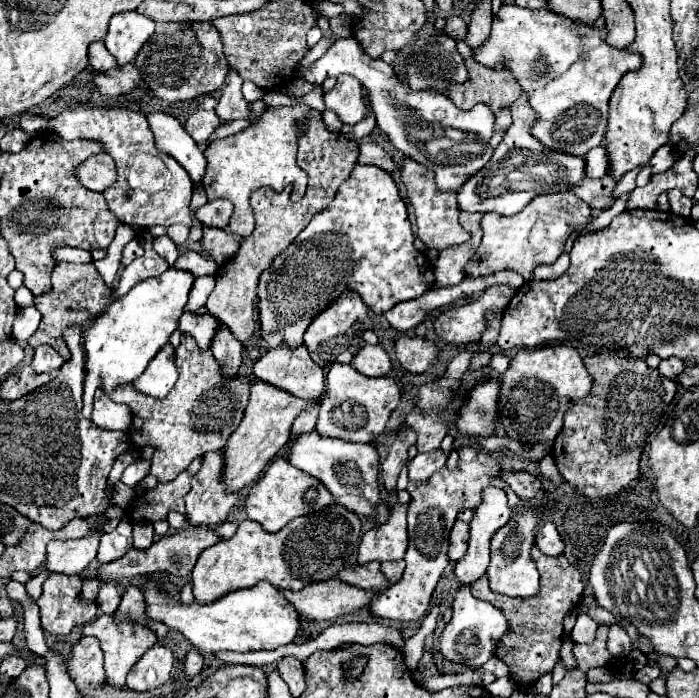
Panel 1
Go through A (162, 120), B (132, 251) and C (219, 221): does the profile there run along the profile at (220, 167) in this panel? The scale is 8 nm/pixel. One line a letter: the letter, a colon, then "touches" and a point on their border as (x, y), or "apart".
A: touches (206, 165)
B: apart
C: touches (229, 201)

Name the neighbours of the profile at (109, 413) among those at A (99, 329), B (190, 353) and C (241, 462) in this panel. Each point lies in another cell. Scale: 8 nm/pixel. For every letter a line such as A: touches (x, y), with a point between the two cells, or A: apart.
A: touches (93, 399)
B: touches (127, 407)
C: apart

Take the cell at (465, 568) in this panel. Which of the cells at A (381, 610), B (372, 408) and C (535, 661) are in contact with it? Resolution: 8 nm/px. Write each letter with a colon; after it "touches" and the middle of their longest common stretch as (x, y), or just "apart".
A: touches (481, 497)
B: apart
C: touches (476, 579)

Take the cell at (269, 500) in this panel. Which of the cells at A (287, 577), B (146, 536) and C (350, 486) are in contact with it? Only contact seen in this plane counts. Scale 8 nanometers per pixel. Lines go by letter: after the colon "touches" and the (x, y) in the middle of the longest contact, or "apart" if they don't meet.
A: touches (289, 522)
B: apart
C: touches (313, 477)

